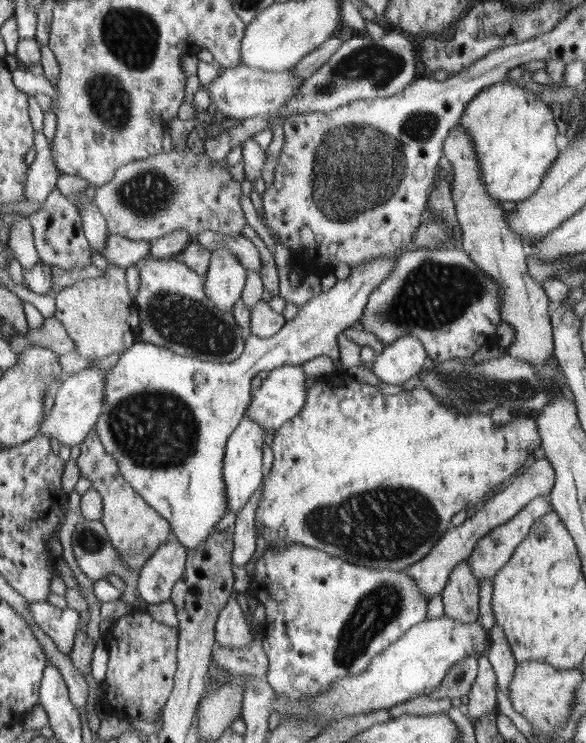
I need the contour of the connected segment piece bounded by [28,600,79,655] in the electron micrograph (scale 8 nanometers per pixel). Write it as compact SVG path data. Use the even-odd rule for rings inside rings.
M47 600L28 602L34 621L56 643L61 653L70 655L79 626L79 612L73 608L59 609Z

